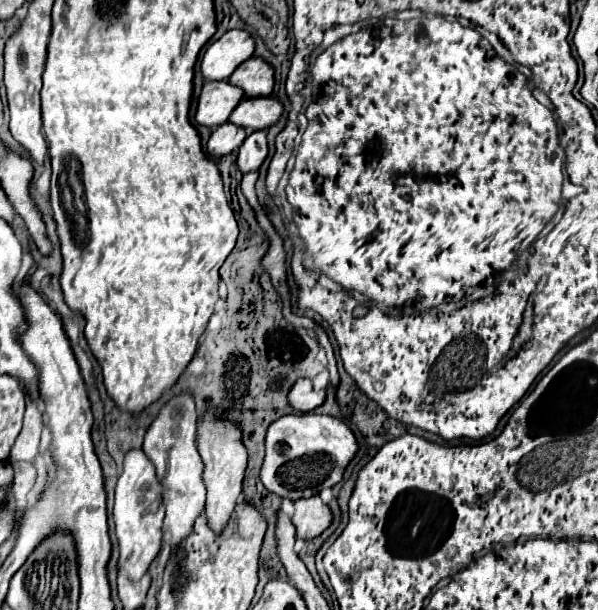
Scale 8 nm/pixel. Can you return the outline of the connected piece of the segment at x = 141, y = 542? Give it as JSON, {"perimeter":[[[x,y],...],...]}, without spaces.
{"perimeter":[[[134,449],[124,459],[124,471],[116,485],[116,503],[114,503],[114,523],[116,523],[116,537],[118,537],[118,573],[126,577],[140,579],[154,557],[160,551],[162,539],[162,519],[164,519],[164,505],[162,505],[162,487],[156,481],[156,471],[152,461],[144,455],[142,449]]]}

